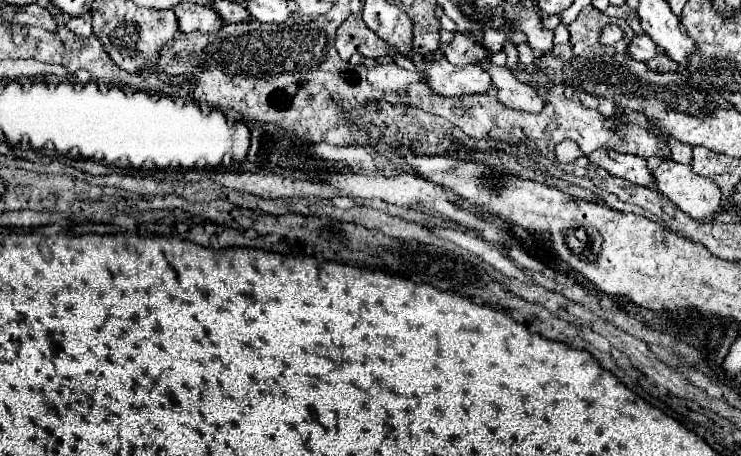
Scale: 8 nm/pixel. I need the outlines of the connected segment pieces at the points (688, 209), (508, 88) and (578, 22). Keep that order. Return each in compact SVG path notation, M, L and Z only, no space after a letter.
M661 161L657 169L653 169L653 177L657 183L657 191L669 197L681 211L685 211L689 217L697 221L711 221L713 213L721 211L721 195L719 187L711 183L711 179L703 179L701 175L695 175L689 165L681 165L675 161Z
M481 59L481 61L477 61L477 65L483 67L483 71L487 71L491 75L491 83L495 87L495 95L497 95L499 103L503 103L509 109L521 109L521 111L529 111L529 113L539 113L543 109L545 103L535 93L535 89L517 81L515 75L507 67L493 65L489 59Z
M587 5L581 9L577 19L567 27L571 33L571 45L575 55L591 57L591 55L628 53L627 41L617 41L613 45L601 45L599 35L605 25L617 25L623 29L623 35L633 35L633 29L625 23L625 19L607 17L601 11L597 11L593 5Z

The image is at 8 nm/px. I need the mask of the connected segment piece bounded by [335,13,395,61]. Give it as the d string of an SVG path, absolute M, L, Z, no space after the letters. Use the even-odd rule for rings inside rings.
M353 13L341 23L341 27L337 29L335 47L345 61L349 61L353 53L361 53L371 59L395 55L395 49L383 43L383 39L379 41L379 37L363 23L361 13Z

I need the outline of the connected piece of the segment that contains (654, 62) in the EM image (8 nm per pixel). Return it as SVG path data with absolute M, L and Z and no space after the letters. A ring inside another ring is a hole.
M659 49L659 55L649 61L649 67L651 67L651 71L677 71L677 63L673 59L669 59L665 55L665 51L661 51L661 49Z

